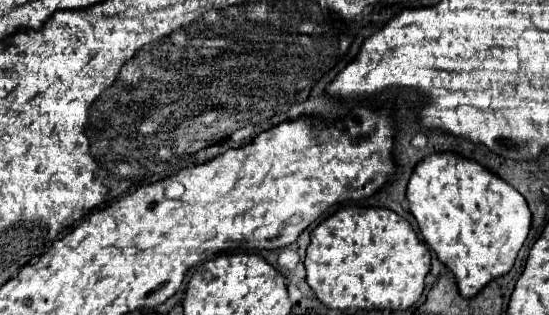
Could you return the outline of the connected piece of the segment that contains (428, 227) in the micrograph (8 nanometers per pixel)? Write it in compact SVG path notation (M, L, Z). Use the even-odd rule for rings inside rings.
M458 153L422 159L412 171L406 199L424 241L454 273L462 297L474 297L492 279L506 275L530 231L526 199L510 183Z

